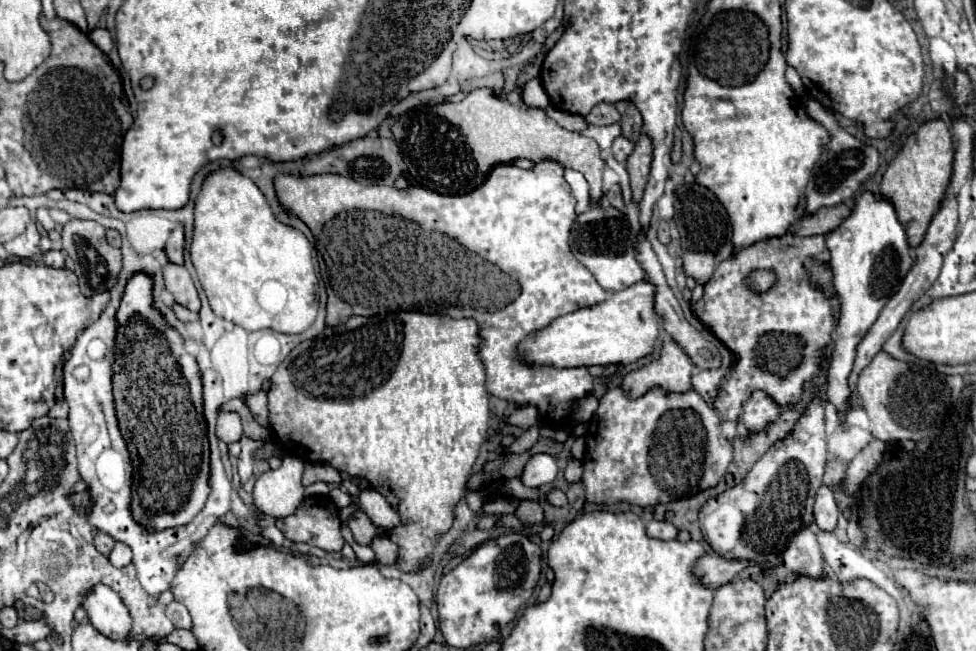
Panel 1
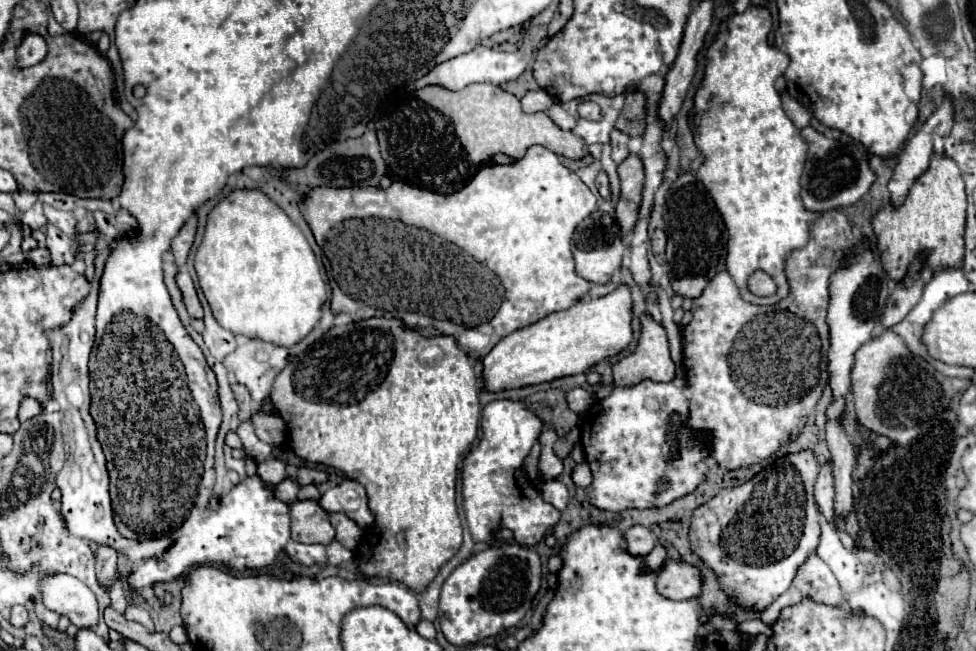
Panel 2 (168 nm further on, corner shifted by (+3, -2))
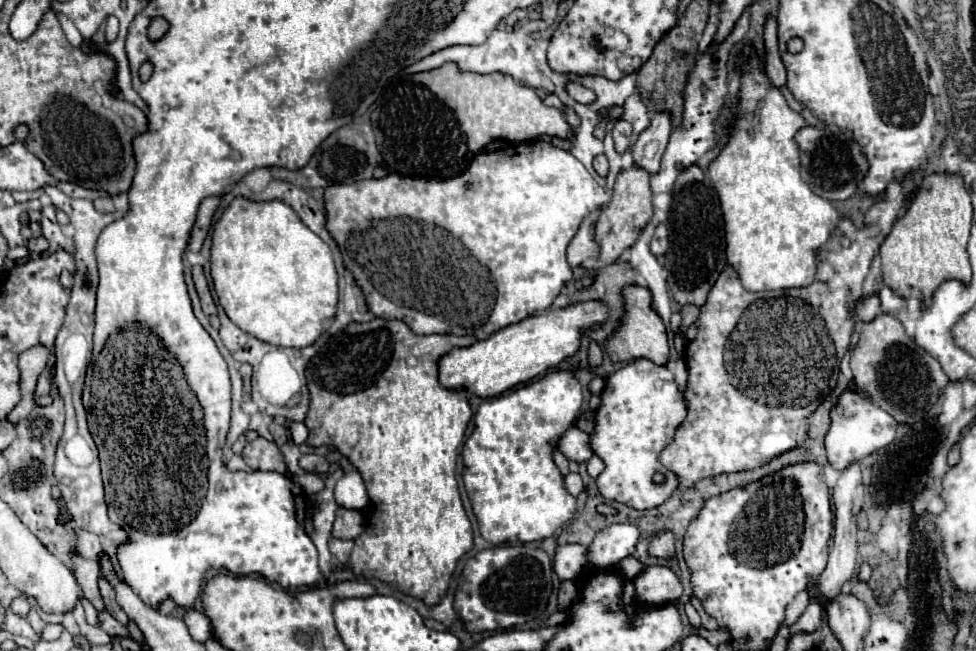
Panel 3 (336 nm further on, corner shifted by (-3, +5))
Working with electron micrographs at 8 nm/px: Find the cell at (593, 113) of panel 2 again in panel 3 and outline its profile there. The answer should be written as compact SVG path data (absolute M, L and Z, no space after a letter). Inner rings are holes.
M568 82L566 90L568 90L568 94L570 94L576 102L580 102L580 104L592 104L592 102L596 100L594 92L588 90L588 88L584 88L584 86L578 84L578 82Z

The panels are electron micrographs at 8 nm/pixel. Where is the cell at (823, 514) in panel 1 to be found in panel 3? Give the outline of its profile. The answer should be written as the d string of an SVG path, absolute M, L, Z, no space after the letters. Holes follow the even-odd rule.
M844 392L832 410L832 426L826 434L826 454L834 470L844 470L850 462L864 458L884 446L888 446L896 436L896 420L864 398L860 392Z

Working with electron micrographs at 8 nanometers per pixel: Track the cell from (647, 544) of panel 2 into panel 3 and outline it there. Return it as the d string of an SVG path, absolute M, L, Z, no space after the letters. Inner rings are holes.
M612 524L596 534L588 548L588 564L596 568L614 568L622 558L634 554L640 540L636 524Z

